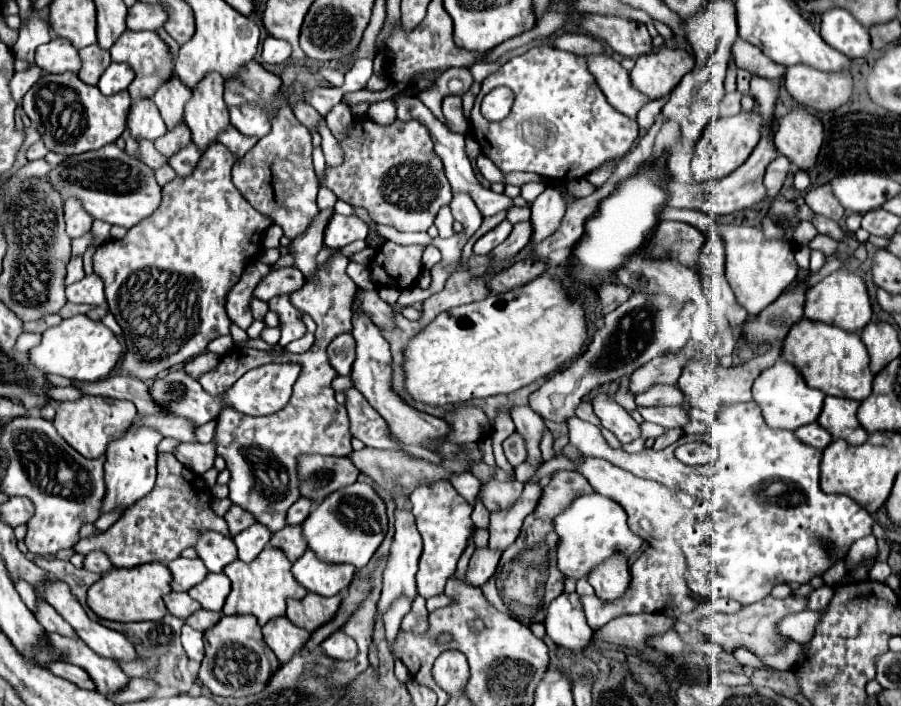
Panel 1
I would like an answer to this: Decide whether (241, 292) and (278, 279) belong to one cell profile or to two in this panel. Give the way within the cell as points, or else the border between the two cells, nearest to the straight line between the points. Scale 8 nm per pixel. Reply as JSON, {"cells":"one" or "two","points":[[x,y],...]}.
{"cells":"two","points":[[254,297],[255,288],[259,285],[261,278],[263,278],[263,276],[266,276],[272,269]]}

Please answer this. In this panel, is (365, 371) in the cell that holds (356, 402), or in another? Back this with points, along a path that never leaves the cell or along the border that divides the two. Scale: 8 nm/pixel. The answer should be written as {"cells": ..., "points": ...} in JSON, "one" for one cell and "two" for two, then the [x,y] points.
{"cells":"two","points":[[354,387],[365,395],[369,404],[385,419],[389,429]]}

